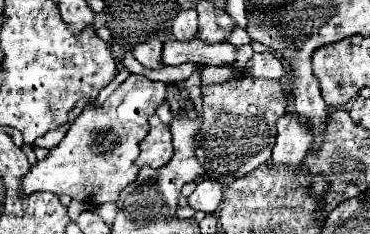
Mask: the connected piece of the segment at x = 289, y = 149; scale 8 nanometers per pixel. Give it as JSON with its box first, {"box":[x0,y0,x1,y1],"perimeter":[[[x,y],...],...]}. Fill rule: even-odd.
{"box":[270,114,312,172],"perimeter":[[[284,114],[278,120],[278,136],[276,136],[276,146],[272,150],[270,162],[274,166],[286,166],[298,172],[310,144],[312,138],[310,138],[308,124],[304,124],[298,116]]]}

